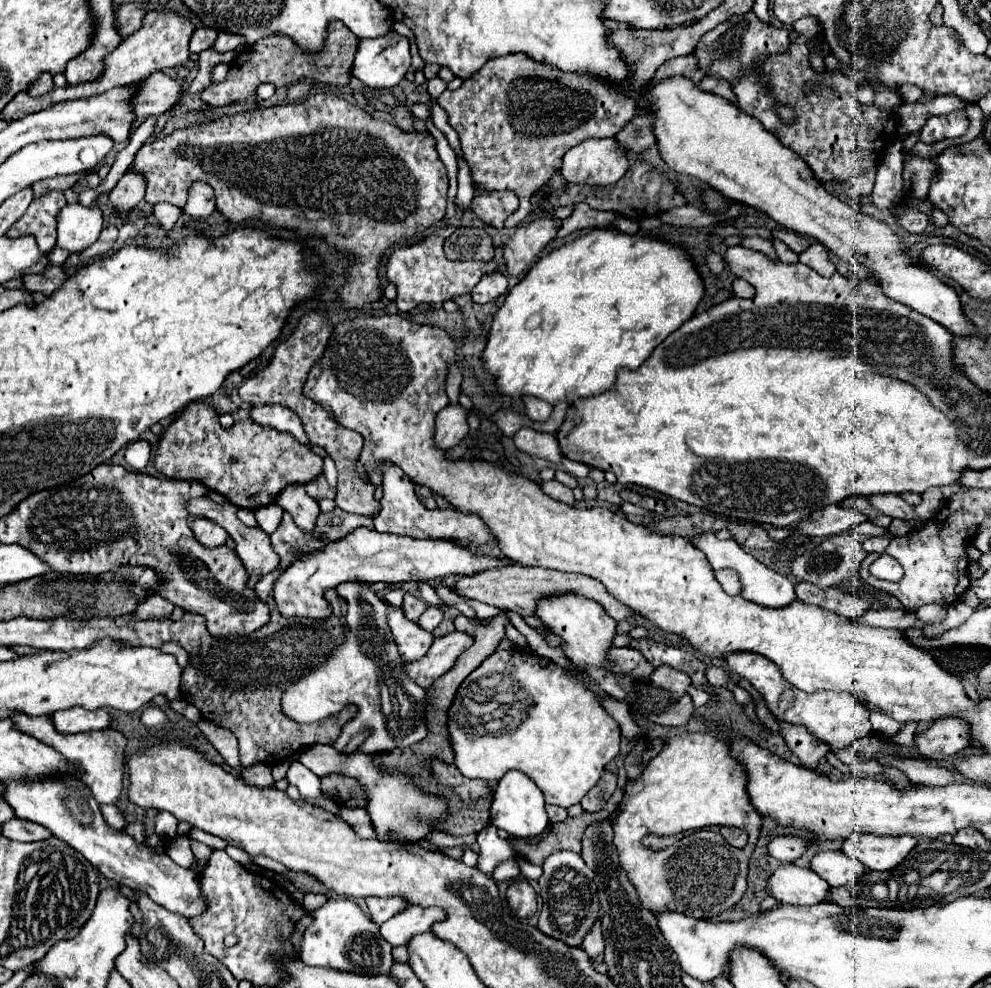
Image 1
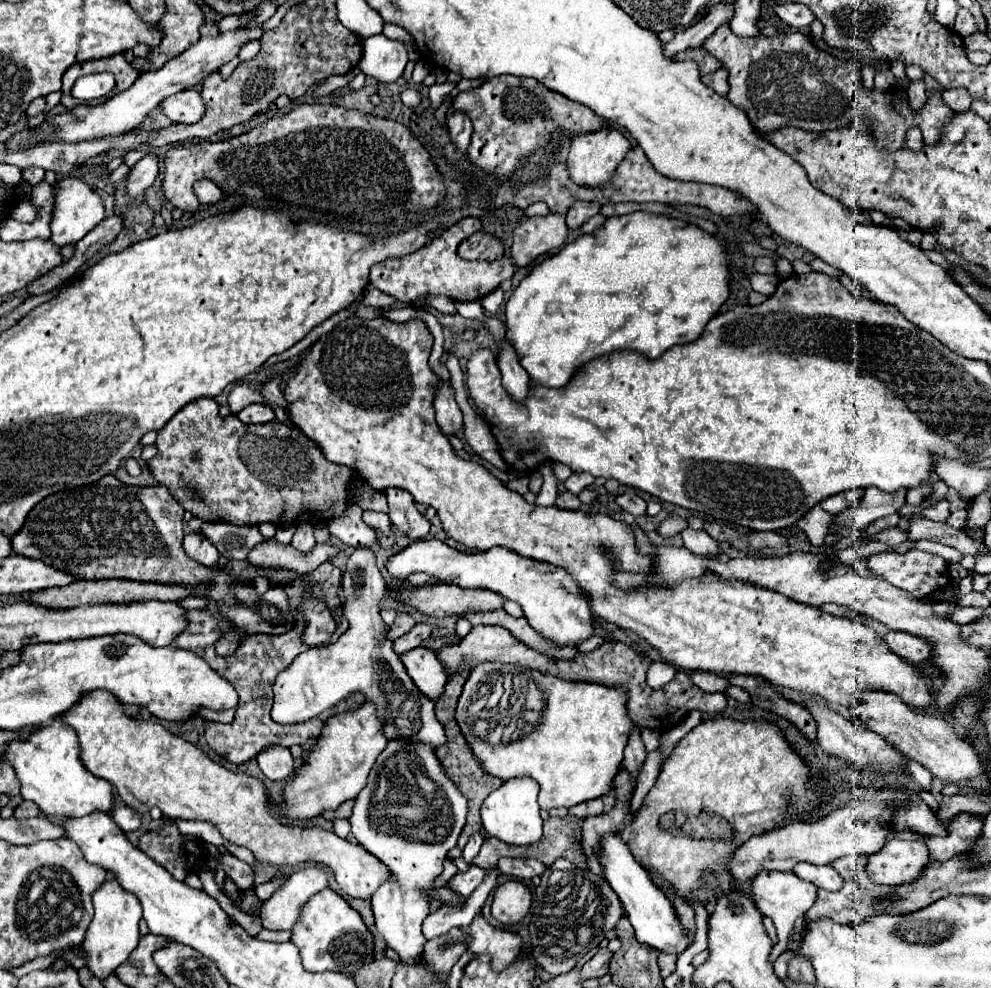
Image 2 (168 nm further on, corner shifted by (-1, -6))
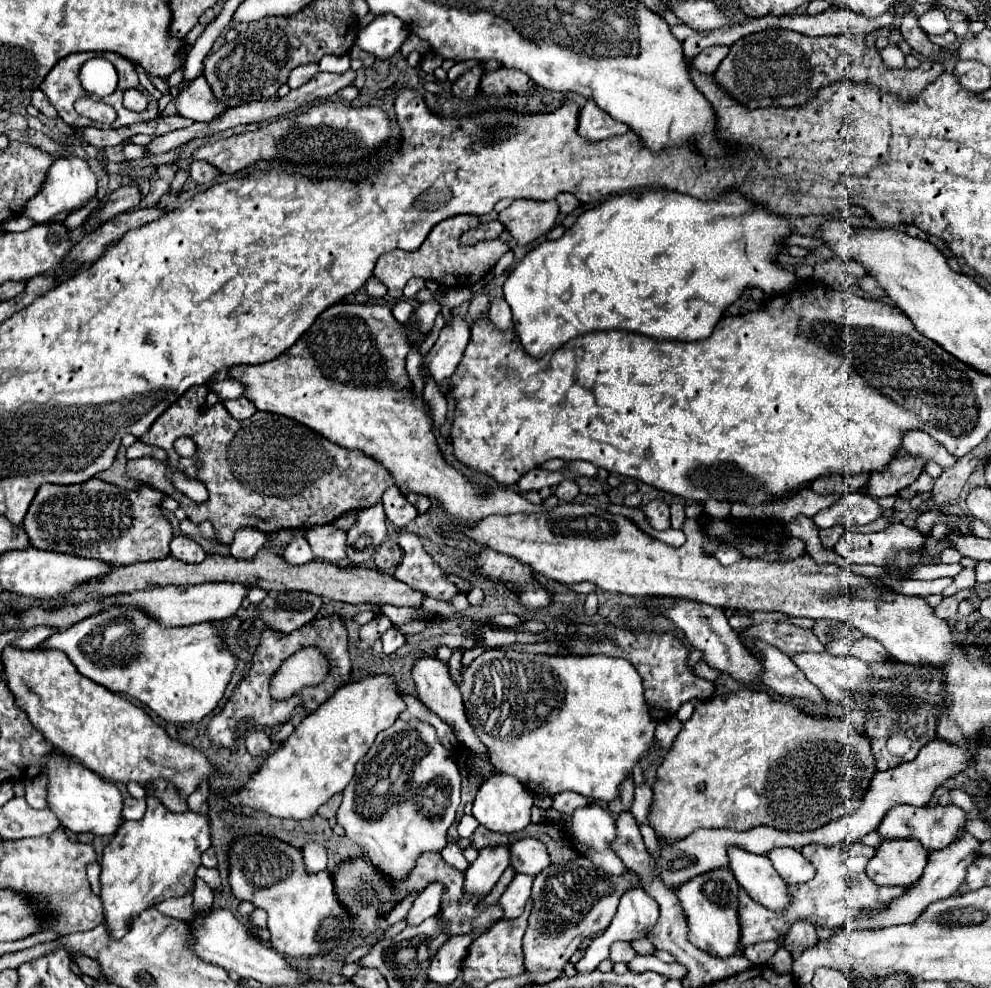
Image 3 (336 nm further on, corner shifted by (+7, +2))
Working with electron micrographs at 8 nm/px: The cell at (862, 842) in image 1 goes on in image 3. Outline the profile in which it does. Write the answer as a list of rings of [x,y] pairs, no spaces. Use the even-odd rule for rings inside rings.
[[[918,839],[884,841],[870,859],[866,873],[876,885],[908,887],[920,879],[928,855],[930,853],[920,847]]]

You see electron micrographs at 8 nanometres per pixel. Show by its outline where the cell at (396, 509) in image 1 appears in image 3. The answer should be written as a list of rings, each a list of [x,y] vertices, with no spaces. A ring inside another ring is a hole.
[[[388,487],[384,497],[382,497],[382,505],[386,511],[386,517],[390,523],[394,523],[396,527],[406,527],[416,515],[416,507],[408,503],[408,499],[404,497],[404,493],[398,487]]]

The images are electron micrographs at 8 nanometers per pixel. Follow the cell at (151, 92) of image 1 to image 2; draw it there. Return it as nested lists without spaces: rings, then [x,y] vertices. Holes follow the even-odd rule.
[[[188,89],[164,99],[160,111],[174,123],[196,123],[204,113],[204,101],[196,89]]]

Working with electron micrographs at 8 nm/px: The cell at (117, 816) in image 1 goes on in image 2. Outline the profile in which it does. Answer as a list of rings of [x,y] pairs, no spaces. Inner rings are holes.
[[[118,807],[112,811],[112,819],[120,825],[122,831],[136,831],[140,827],[140,815],[130,807]]]

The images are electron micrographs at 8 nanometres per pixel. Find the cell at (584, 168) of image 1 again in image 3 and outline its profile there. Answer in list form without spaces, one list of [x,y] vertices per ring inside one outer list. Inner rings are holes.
[[[586,101],[584,109],[580,111],[580,135],[590,141],[622,135],[628,129],[630,129],[628,125],[618,123],[616,119],[608,117],[608,113],[602,111],[594,101]]]

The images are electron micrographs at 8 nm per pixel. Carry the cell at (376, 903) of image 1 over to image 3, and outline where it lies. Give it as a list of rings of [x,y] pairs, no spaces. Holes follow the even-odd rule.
[[[396,719],[392,727],[378,733],[370,751],[358,761],[356,775],[344,789],[344,801],[336,819],[346,829],[346,835],[364,849],[368,859],[398,883],[408,877],[420,853],[442,851],[446,847],[446,833],[454,823],[460,805],[460,781],[462,777],[456,757],[440,743],[432,725],[418,723],[418,719]]]

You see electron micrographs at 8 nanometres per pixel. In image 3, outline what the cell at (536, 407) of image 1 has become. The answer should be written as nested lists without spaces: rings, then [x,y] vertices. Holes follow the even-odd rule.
[[[496,297],[496,299],[490,303],[490,319],[492,319],[494,325],[500,327],[500,329],[508,329],[508,327],[510,327],[510,323],[512,323],[510,307],[508,307],[508,303],[506,303],[502,297]]]

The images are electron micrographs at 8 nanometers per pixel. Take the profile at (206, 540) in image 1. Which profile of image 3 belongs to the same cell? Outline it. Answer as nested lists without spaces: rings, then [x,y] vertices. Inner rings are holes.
[[[184,535],[174,537],[170,541],[170,555],[178,561],[184,561],[184,563],[202,563],[206,559],[204,549],[196,541],[192,541]]]

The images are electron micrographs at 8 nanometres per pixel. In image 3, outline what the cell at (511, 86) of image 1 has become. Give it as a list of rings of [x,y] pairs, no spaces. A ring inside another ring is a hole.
[[[498,67],[498,69],[484,73],[480,89],[484,93],[494,93],[494,95],[504,95],[508,91],[528,93],[528,91],[532,91],[532,81],[528,79],[526,73],[520,73],[516,69]]]

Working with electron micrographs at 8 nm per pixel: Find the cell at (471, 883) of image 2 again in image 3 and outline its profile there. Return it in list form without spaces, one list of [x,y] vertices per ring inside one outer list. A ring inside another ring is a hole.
[[[432,883],[428,885],[426,891],[422,891],[416,901],[412,903],[412,909],[408,911],[408,915],[404,917],[404,921],[408,923],[408,927],[416,927],[420,925],[424,919],[436,915],[440,911],[440,895],[442,895],[444,887],[440,883]]]

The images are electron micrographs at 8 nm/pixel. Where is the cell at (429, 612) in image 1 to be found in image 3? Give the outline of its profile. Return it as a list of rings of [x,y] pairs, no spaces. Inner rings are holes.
[[[394,627],[392,629],[388,629],[384,635],[382,635],[382,649],[384,649],[384,653],[394,653],[398,647],[402,647],[406,643],[406,639],[404,639],[404,635],[400,633],[400,631],[396,631]]]

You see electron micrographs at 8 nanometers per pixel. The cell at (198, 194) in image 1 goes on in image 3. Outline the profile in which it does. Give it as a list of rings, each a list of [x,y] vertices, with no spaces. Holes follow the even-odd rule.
[[[192,161],[190,165],[190,177],[198,183],[198,185],[208,185],[220,171],[214,169],[212,165],[208,165],[208,161]]]

